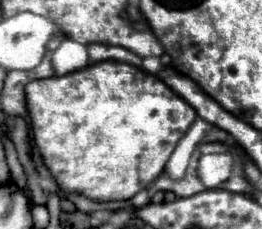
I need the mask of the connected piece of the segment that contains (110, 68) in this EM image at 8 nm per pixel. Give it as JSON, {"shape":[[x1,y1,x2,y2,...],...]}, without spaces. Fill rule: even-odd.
{"shape":[[116,60,88,64,86,68,64,76,34,80,26,84,24,92,34,142,40,150,44,166,64,192,78,192,96,202,128,200,144,190,164,170,178,140,196,118,194,108,176,96,164,80,132,64]]}

